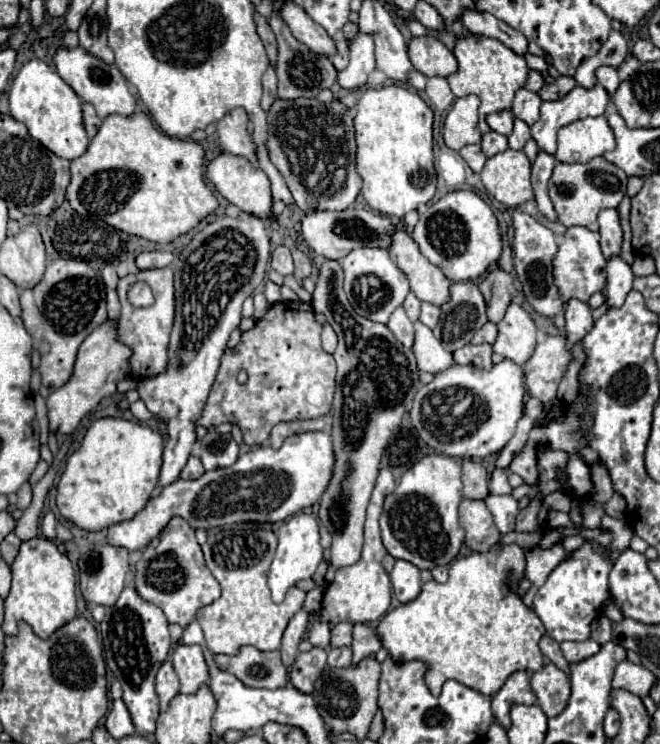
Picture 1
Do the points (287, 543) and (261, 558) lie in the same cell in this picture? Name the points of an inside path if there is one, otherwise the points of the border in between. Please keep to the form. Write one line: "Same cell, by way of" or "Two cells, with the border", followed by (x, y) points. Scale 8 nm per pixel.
Two cells, with the border (274, 530), (277, 537), (277, 551), (267, 576), (267, 584), (274, 603), (283, 603), (287, 597), (287, 592), (296, 586)

